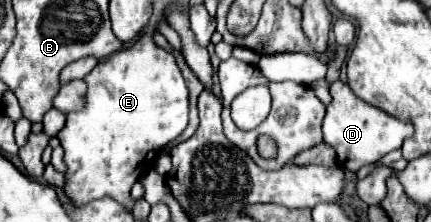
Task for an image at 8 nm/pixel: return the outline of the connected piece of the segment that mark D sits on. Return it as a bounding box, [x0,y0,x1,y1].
[323,81,413,171]

